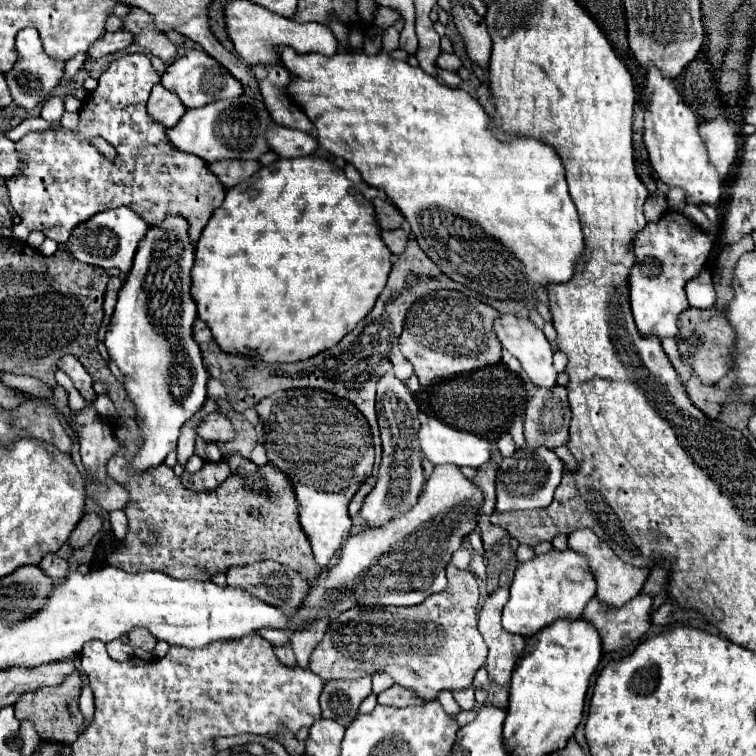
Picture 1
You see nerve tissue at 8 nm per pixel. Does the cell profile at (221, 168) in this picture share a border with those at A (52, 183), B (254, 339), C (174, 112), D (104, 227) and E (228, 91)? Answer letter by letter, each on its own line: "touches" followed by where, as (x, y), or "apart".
A: touches (217, 177)
B: touches (244, 179)
C: apart
D: apart
E: apart

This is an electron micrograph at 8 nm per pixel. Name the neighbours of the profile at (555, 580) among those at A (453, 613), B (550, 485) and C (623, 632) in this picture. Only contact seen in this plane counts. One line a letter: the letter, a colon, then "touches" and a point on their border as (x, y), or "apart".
A: apart
B: apart
C: touches (586, 605)

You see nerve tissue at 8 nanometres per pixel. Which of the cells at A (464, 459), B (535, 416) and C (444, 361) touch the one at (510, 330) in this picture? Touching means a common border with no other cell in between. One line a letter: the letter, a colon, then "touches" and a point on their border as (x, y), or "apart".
A: apart
B: touches (544, 387)
C: touches (495, 332)

